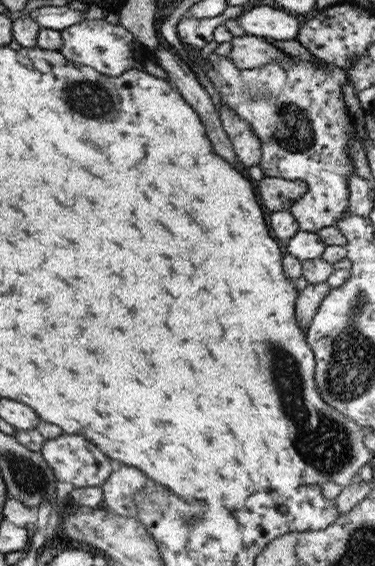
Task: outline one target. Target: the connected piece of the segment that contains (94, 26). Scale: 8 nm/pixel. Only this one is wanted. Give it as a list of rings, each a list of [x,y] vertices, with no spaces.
[[[85,19],[59,33],[63,39],[63,47],[60,52],[69,61],[75,65],[93,67],[99,73],[109,77],[117,77],[127,69],[143,70],[144,61],[147,61],[148,51],[145,47],[141,46],[121,24],[111,24],[107,19]]]

